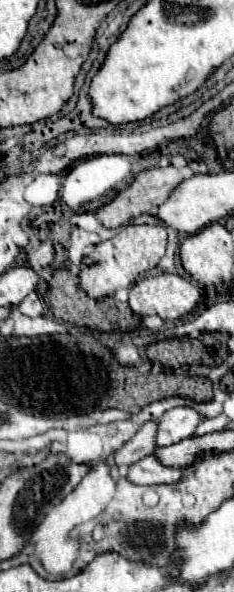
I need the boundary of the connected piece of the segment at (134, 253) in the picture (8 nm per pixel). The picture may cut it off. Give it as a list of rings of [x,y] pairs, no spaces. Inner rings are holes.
[[[137,224],[123,226],[123,230],[115,238],[97,244],[95,252],[83,258],[79,274],[81,288],[95,300],[113,296],[117,290],[129,290],[133,288],[139,276],[143,276],[147,270],[159,264],[159,260],[165,254],[165,246],[167,230],[163,226],[137,226]]]

